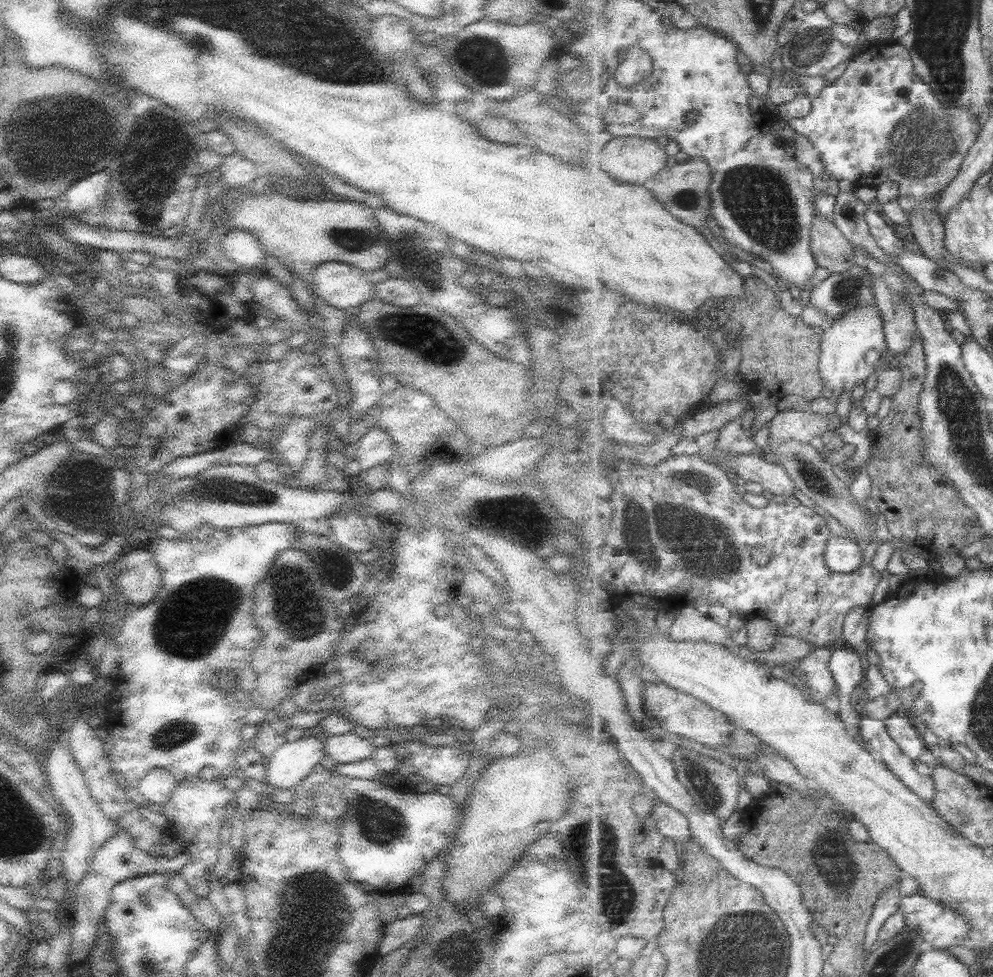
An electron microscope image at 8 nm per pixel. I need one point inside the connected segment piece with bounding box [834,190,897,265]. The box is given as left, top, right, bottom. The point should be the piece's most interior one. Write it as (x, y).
(850, 215)

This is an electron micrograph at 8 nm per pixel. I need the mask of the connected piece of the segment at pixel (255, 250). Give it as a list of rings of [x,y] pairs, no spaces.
[[[244,230],[228,231],[221,239],[221,248],[244,272],[255,268],[263,269],[267,255],[254,234]]]

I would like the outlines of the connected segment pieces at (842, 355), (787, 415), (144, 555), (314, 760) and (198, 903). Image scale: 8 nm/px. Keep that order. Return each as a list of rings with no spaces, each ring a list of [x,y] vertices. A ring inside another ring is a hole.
[[[872,306],[857,307],[830,324],[830,329],[823,332],[823,347],[821,354],[820,372],[826,385],[838,396],[843,392],[853,392],[854,388],[876,374],[882,372],[883,367],[868,362],[868,354],[872,350],[883,356],[890,353],[887,344],[887,334],[884,326],[885,318],[879,309]]]
[[[790,409],[780,411],[771,420],[768,454],[788,440],[812,442],[812,438],[822,436],[830,430],[838,430],[844,420],[837,413],[822,415],[811,411]]]
[[[134,549],[117,564],[117,590],[130,604],[150,604],[162,590],[163,574],[150,550]]]
[[[308,736],[286,741],[267,765],[268,785],[276,792],[282,788],[295,788],[328,756],[325,740],[325,737]]]
[[[179,872],[171,874],[170,886],[180,897],[184,906],[196,916],[209,930],[218,931],[218,939],[221,939],[222,915],[216,910],[208,897],[198,896],[186,882],[184,875]]]

